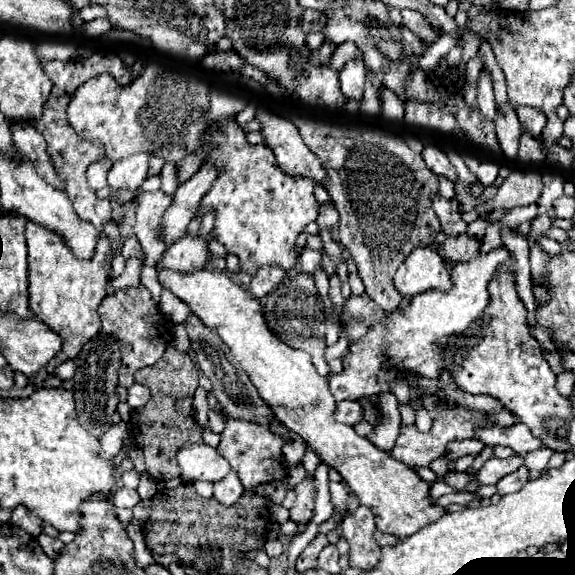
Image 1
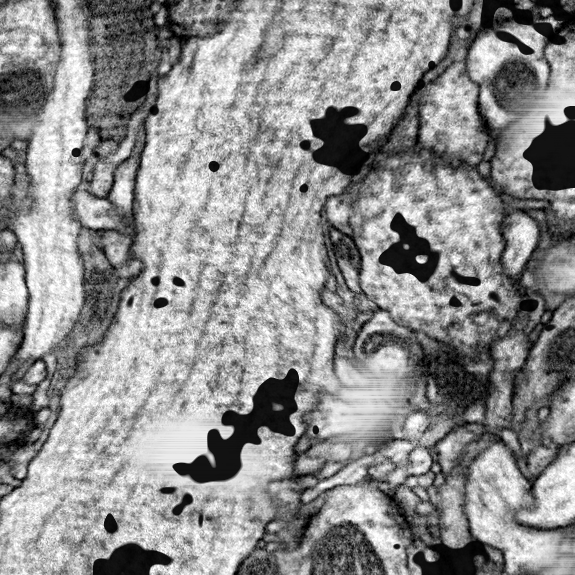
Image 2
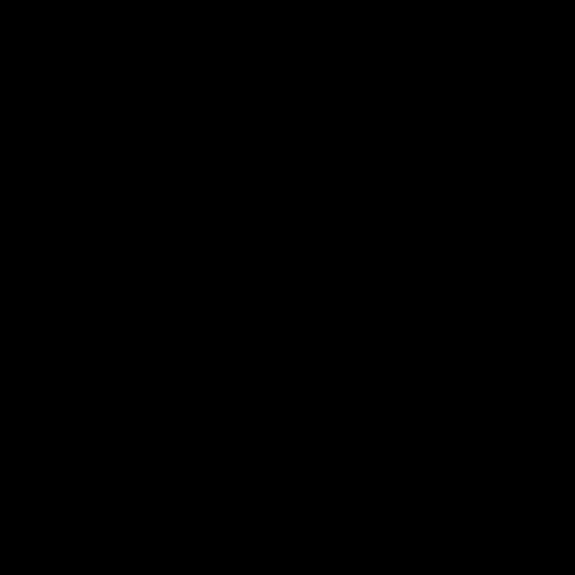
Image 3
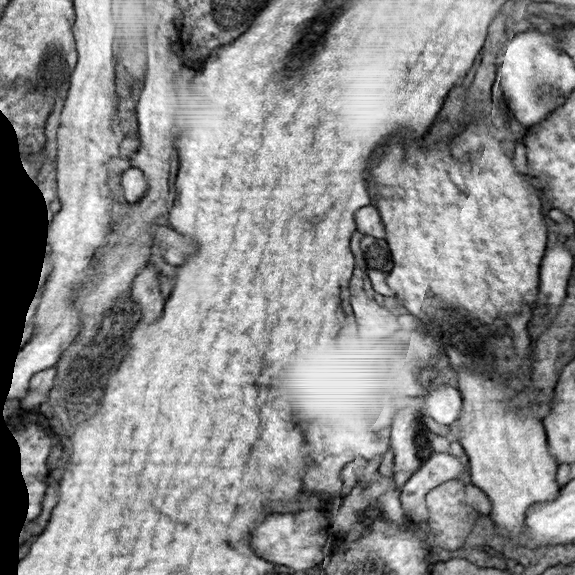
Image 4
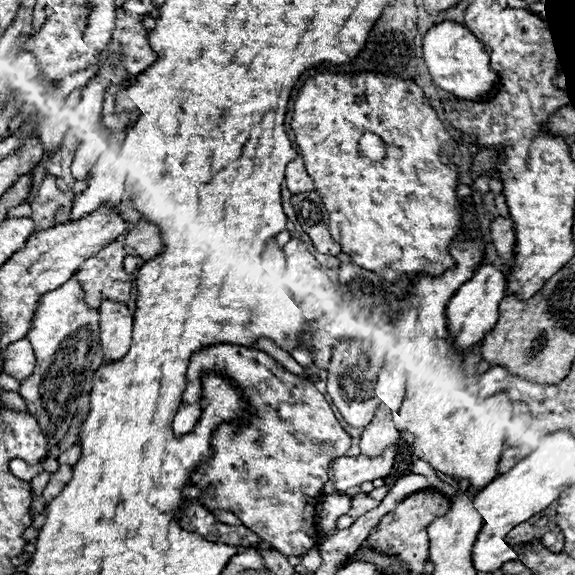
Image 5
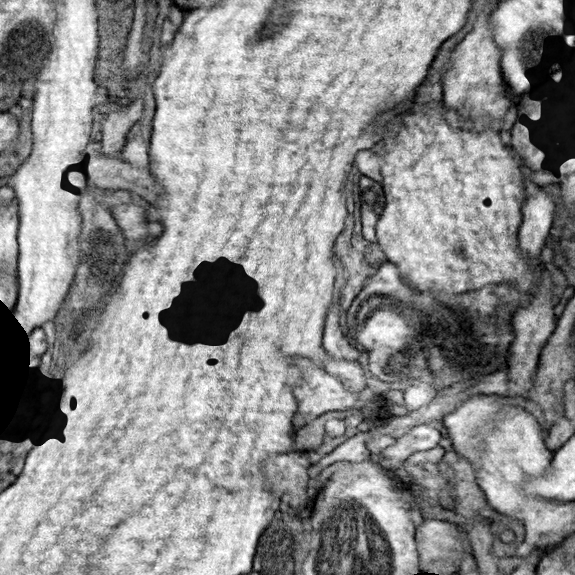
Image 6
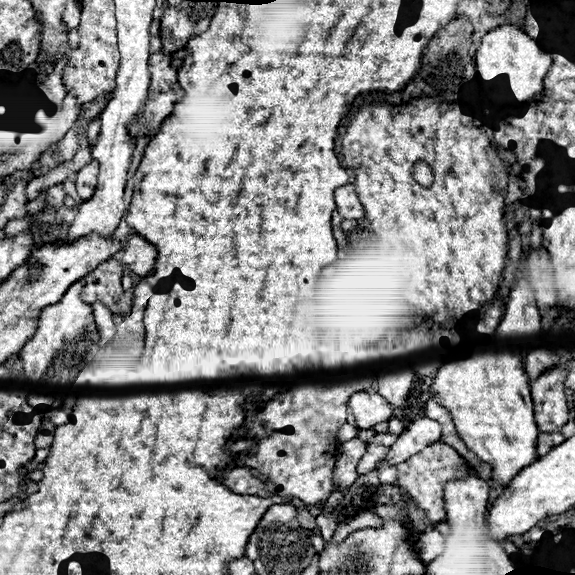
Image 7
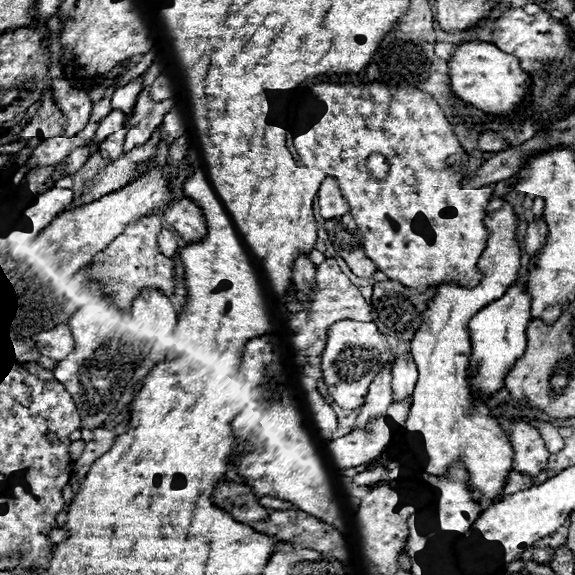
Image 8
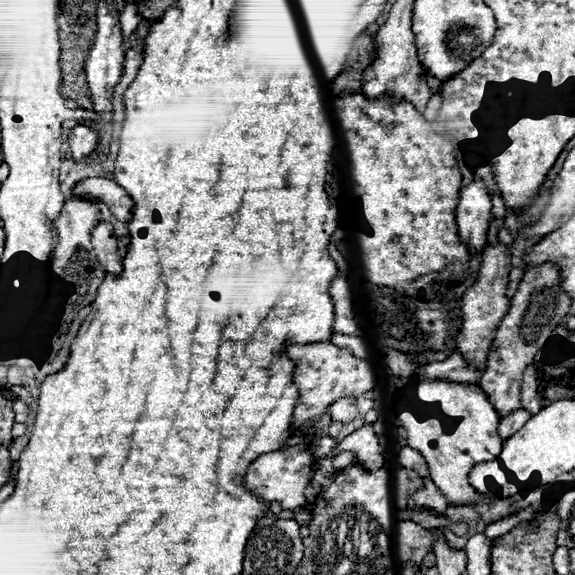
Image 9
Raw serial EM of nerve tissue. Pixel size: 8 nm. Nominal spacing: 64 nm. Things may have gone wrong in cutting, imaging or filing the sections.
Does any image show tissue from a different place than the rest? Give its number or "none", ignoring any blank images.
1

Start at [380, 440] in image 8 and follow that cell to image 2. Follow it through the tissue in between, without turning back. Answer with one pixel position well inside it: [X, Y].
[330, 452]

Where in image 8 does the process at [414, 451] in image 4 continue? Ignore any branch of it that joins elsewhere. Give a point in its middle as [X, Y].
[379, 399]

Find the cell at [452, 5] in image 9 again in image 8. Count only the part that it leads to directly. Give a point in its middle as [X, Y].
[482, 76]

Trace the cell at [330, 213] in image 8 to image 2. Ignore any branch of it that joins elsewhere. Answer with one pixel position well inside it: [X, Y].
[338, 210]

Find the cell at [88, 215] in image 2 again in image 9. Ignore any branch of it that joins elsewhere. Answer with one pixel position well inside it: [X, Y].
[110, 192]

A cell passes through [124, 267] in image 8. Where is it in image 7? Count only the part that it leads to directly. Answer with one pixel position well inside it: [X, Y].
[104, 285]

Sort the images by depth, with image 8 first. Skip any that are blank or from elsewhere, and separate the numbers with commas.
8, 5, 7, 4, 9, 6, 2

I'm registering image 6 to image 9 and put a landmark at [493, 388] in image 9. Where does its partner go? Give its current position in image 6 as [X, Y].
[538, 402]

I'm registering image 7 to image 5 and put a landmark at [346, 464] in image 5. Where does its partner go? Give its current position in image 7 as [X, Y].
[364, 403]

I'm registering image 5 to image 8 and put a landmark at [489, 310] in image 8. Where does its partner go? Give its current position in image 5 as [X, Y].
[461, 294]

